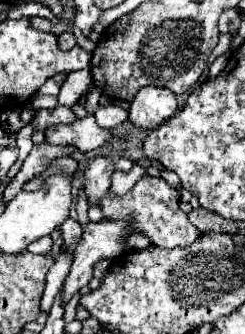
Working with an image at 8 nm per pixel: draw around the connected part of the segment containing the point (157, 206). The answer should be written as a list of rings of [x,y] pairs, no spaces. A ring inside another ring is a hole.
[[[145,174],[123,196],[115,194],[109,188],[107,194],[99,200],[99,206],[103,210],[103,220],[111,220],[111,222],[129,220],[129,224],[125,228],[125,234],[139,232],[139,234],[149,238],[151,246],[157,246],[157,248],[175,248],[175,246],[187,248],[201,236],[201,232],[189,222],[187,214],[179,210],[177,202],[179,202],[179,194],[173,186],[169,186],[163,178],[151,178],[151,176]]]

